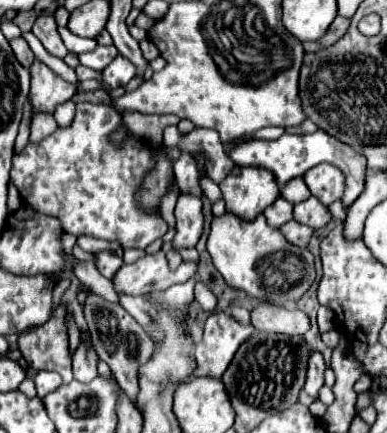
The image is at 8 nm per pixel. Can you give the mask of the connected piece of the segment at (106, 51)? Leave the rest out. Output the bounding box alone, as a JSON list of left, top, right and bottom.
[79,45,118,71]

